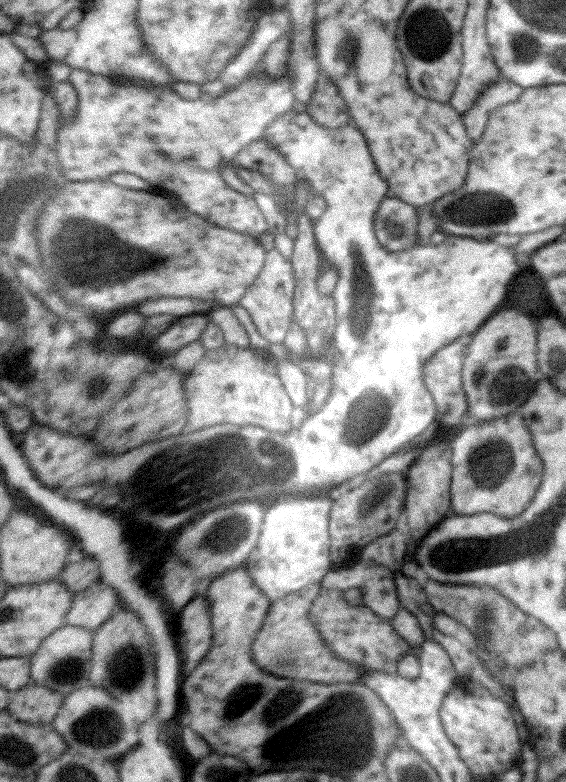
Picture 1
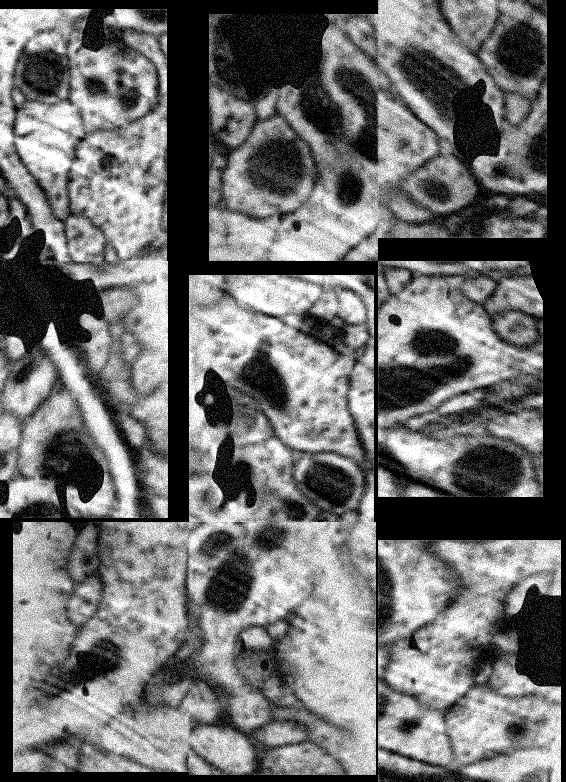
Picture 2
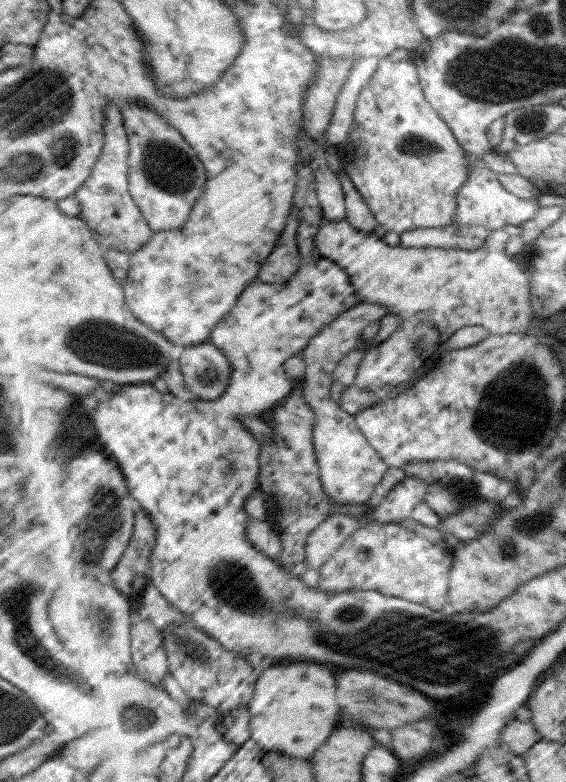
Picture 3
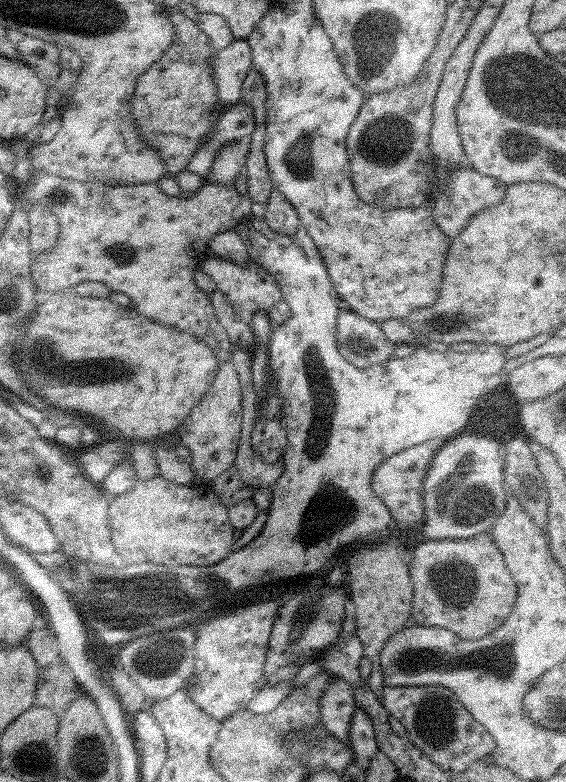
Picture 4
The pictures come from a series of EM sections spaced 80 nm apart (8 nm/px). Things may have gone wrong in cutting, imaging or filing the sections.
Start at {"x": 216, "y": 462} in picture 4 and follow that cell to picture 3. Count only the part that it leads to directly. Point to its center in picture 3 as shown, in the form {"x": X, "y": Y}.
{"x": 349, "y": 474}

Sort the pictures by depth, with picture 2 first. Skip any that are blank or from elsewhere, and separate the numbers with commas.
2, 3, 1, 4

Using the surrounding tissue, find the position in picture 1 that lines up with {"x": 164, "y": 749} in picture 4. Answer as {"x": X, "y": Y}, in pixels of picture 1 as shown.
{"x": 207, "y": 644}

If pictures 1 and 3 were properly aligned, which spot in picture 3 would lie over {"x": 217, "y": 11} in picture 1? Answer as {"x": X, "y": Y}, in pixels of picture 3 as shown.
{"x": 390, "y": 151}

